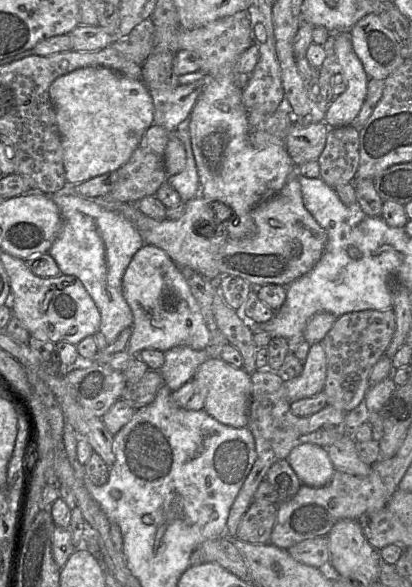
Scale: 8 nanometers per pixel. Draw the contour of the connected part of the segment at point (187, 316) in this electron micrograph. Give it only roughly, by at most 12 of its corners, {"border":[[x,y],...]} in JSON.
{"border":[[144,244],[122,279],[124,351],[203,350],[210,332],[165,251]]}

